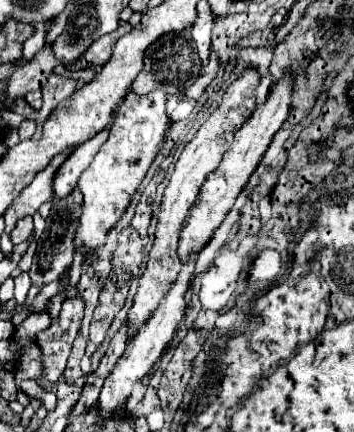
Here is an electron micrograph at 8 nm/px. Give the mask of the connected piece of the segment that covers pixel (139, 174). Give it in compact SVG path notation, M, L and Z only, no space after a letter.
M151 91L143 97L129 93L121 103L119 115L111 127L109 139L101 145L91 165L81 173L79 189L85 195L83 213L75 237L75 247L85 245L85 249L95 249L103 245L107 231L121 219L125 207L129 205L135 189L145 177L151 161L165 143L167 133L167 115L165 115L165 93Z

